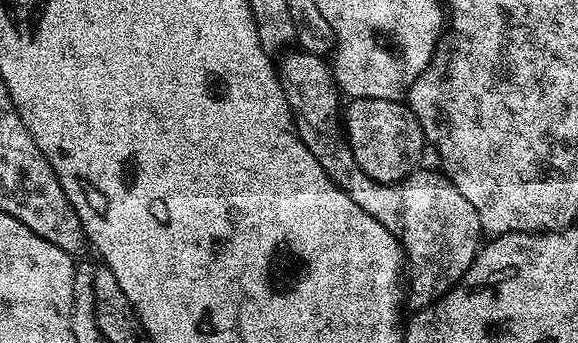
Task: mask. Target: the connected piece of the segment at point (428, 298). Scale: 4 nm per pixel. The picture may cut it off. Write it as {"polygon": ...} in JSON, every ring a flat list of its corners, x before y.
{"polygon":[[293,49,285,54,289,53,282,57,281,63,279,59,277,78,283,85,303,145,311,149,311,157,323,165,323,173,331,177,333,184,399,241,407,264,408,306,420,309,443,298,471,269,482,246,483,232,475,205,440,170,418,169,397,183,380,183,367,177,345,139,343,95,334,68,328,67,322,56,309,51]]}

